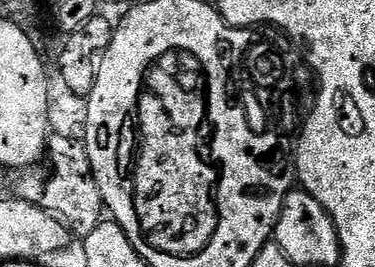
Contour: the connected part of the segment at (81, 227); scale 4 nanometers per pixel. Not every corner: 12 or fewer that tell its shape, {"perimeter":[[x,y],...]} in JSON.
{"perimeter":[[52,133],[18,197],[86,236],[105,207],[86,145]]}

